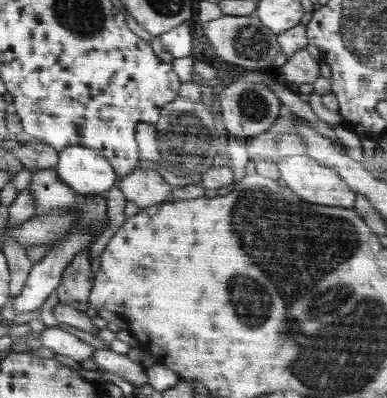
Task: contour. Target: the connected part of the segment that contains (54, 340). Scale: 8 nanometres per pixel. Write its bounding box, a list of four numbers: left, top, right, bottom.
[38,326,95,363]

